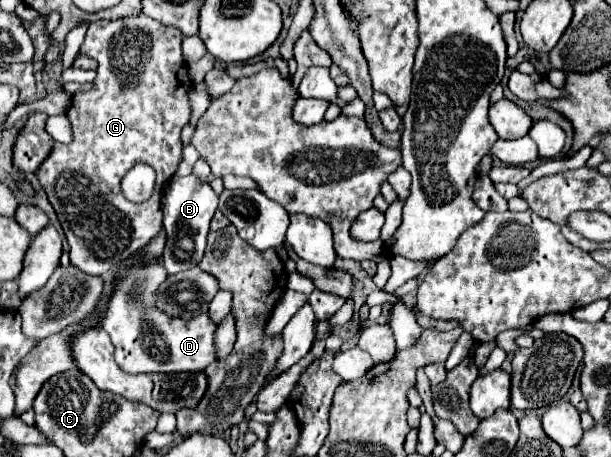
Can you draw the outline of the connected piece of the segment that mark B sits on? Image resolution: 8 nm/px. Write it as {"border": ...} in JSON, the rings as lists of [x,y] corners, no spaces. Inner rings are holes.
{"border":[[[196,174],[190,176],[172,176],[162,194],[162,210],[164,210],[164,230],[166,230],[166,248],[162,252],[162,262],[170,274],[178,274],[198,262],[204,256],[206,234],[210,230],[210,220],[218,208],[218,194],[212,190],[208,182],[202,182]]]}

